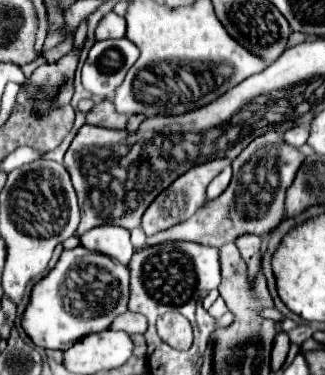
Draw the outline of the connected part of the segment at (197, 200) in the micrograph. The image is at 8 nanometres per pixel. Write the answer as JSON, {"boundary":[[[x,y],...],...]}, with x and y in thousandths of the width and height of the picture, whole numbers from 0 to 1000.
{"boundary":[[[677,421],[677,427],[646,427],[628,437],[609,437],[597,448],[585,448],[572,464],[560,464],[542,485],[529,485],[511,507],[498,507],[498,517],[486,517],[486,528],[455,549],[449,571],[437,576],[437,608],[449,629],[468,629],[480,619],[517,613],[523,603],[542,603],[566,587],[578,587],[628,539],[634,539],[634,496],[652,485],[652,475],[665,464],[677,464],[695,443],[708,443],[702,421]]]}

